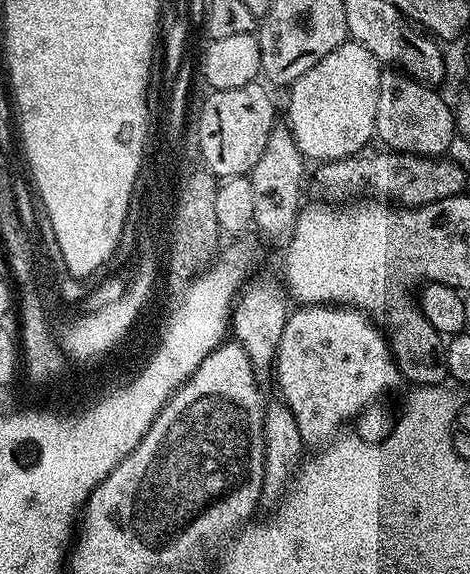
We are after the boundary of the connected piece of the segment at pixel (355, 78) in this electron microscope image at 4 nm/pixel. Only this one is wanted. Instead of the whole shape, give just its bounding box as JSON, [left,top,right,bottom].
[286,41,383,163]

